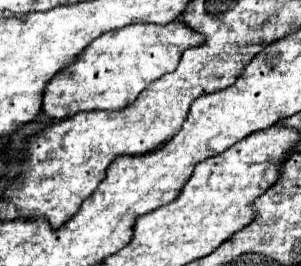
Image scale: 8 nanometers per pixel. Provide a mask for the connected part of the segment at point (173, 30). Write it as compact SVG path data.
M180 19L166 25L128 25L100 35L68 69L58 73L44 93L42 111L52 119L66 119L78 111L118 111L128 107L156 79L178 67L182 53L202 45L204 35L186 27Z

